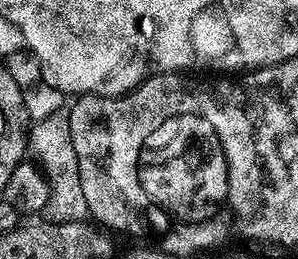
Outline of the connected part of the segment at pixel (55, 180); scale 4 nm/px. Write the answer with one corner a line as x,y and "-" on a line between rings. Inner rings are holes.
58,112
34,121
27,130
27,150
49,179
49,199
43,211
44,221
86,221
89,218
89,209
87,199
83,197
83,184
79,181
79,162
75,160
75,148
71,144
68,113

